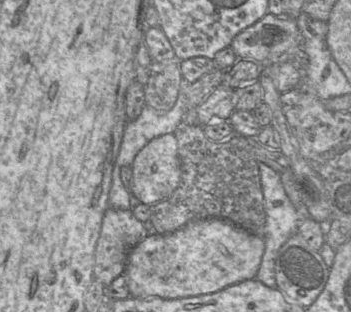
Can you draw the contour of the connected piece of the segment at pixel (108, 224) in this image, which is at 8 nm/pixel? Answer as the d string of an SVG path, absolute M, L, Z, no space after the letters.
M108 207L96 243L93 279L107 287L125 271L130 251L148 235L133 212Z

